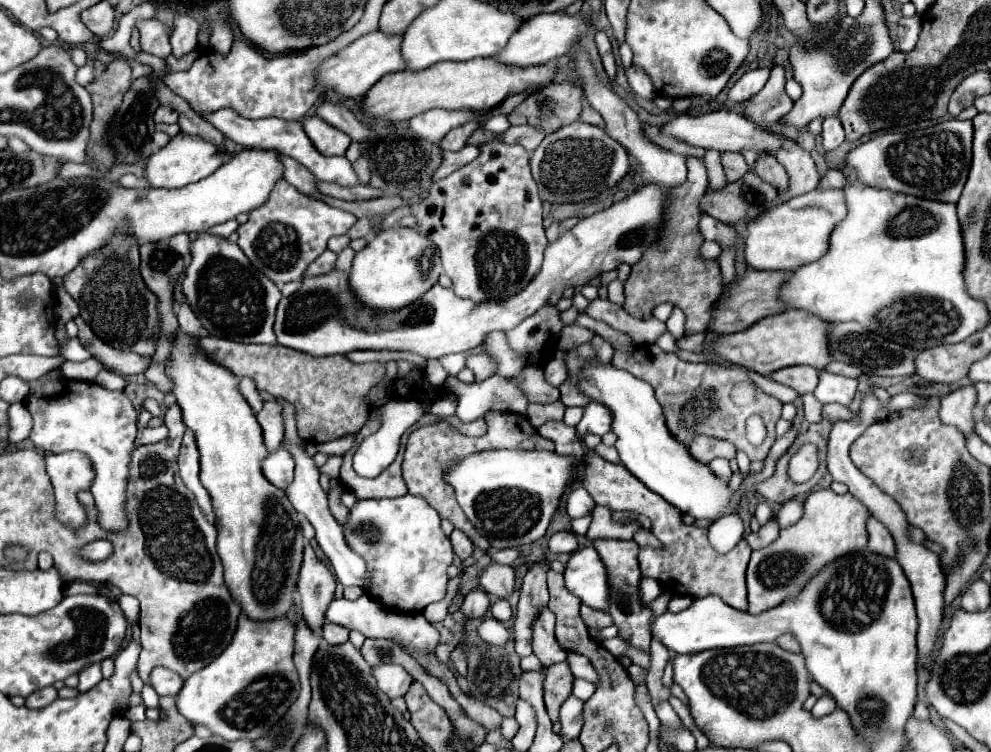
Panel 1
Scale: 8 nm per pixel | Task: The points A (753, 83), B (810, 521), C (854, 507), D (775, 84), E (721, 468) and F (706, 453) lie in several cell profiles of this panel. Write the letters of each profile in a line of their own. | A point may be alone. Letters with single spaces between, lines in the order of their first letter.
A
B C
D
E
F

